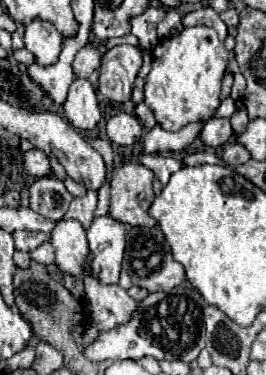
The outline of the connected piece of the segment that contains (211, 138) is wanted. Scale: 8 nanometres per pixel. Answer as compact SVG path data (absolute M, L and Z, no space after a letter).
M213 118L199 132L201 142L205 146L211 146L211 148L223 146L231 136L233 136L233 130L229 124L229 118Z

